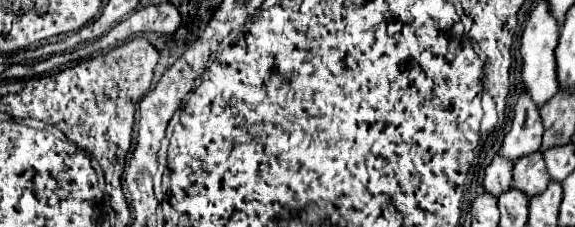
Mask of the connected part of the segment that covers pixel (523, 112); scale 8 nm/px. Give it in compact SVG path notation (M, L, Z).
M521 94L519 102L515 104L511 130L505 134L499 156L515 162L523 156L529 156L531 152L537 152L541 146L541 134L543 134L543 124L539 110L535 110L527 94Z

